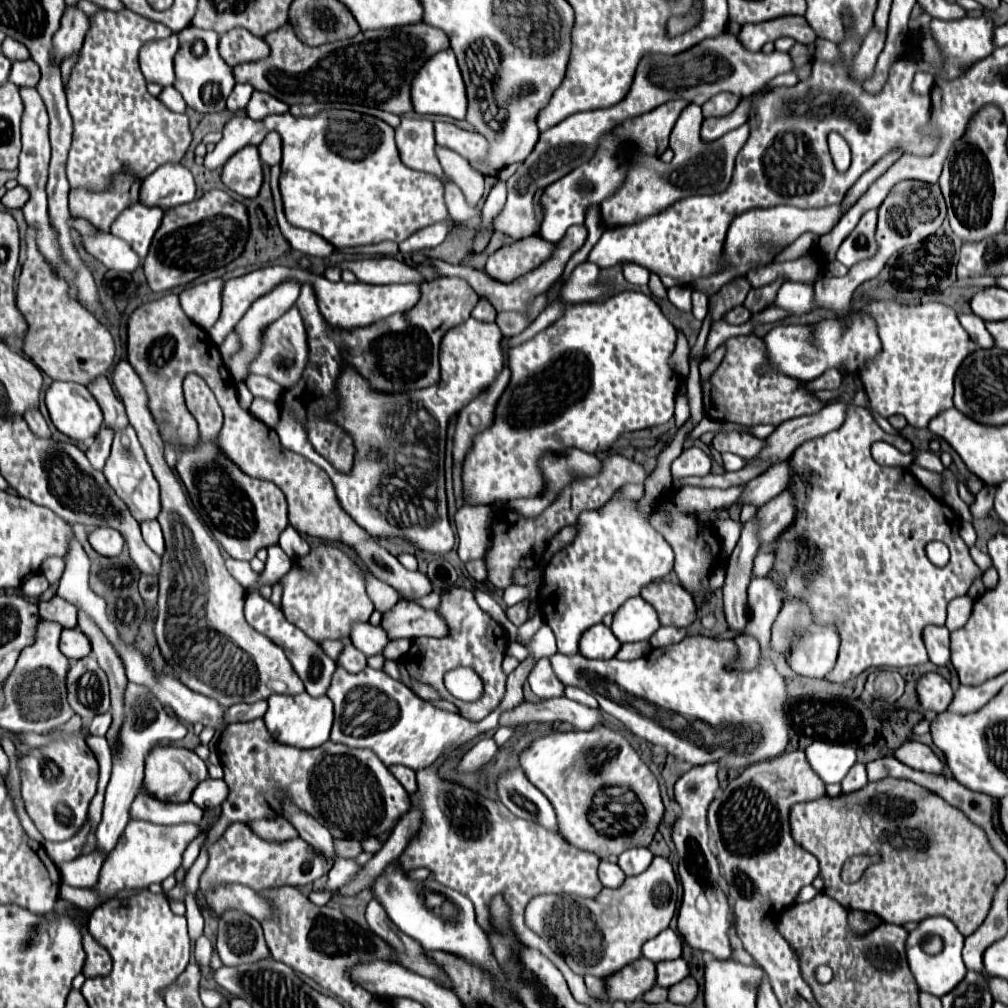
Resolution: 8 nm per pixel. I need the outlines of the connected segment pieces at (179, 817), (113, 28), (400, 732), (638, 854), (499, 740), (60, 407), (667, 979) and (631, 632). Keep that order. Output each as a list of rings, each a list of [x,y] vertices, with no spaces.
[[[142,788],[140,794],[136,796],[136,800],[132,802],[130,808],[130,816],[138,818],[138,820],[148,820],[152,824],[164,824],[164,826],[172,826],[172,824],[198,824],[204,816],[204,810],[198,808],[194,802],[184,802],[184,804],[170,804],[170,802],[160,802],[152,796],[148,796],[148,792]]]
[[[128,8],[120,12],[98,10],[90,20],[92,28],[88,28],[78,62],[64,88],[74,126],[66,176],[70,190],[86,188],[100,192],[112,186],[116,174],[144,180],[160,164],[180,162],[192,142],[192,130],[186,114],[168,110],[146,90],[146,80],[138,66],[138,50],[142,44],[166,38],[172,30]]]
[[[532,658],[520,662],[520,666],[508,676],[506,696],[500,706],[480,722],[470,722],[456,712],[438,710],[432,704],[420,700],[408,686],[390,678],[388,674],[372,668],[364,672],[350,674],[336,668],[332,686],[328,688],[328,698],[334,702],[334,726],[330,740],[352,748],[370,748],[386,764],[402,764],[412,770],[420,770],[436,762],[450,746],[460,748],[462,744],[496,730],[502,712],[514,708],[522,700],[522,684],[532,670]]]
[[[630,848],[626,852],[620,854],[620,860],[618,860],[618,866],[622,868],[622,872],[626,876],[636,876],[640,872],[644,872],[650,862],[652,862],[652,852],[648,848]]]
[[[528,725],[520,726],[518,728],[499,727],[493,735],[493,738],[495,739],[497,745],[500,747],[505,742],[507,742],[515,733],[523,729],[526,729],[527,727]]]
[[[52,382],[44,394],[52,424],[72,440],[88,442],[102,426],[102,410],[86,386]]]
[[[684,958],[678,960],[668,960],[668,962],[660,962],[656,964],[656,984],[670,988],[676,982],[684,980],[688,976],[688,964]]]
[[[636,596],[632,600],[626,600],[614,612],[614,622],[610,628],[614,636],[622,644],[626,644],[626,642],[648,640],[660,628],[660,622],[656,618],[656,610],[640,596]]]

